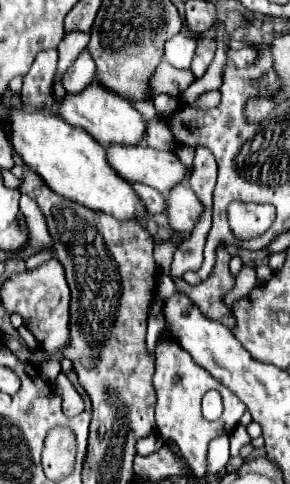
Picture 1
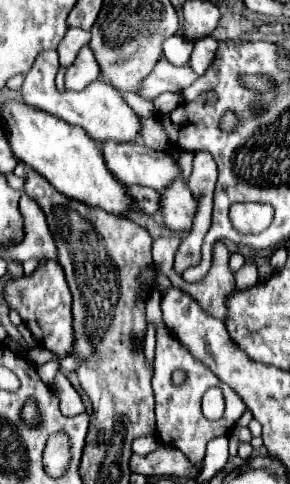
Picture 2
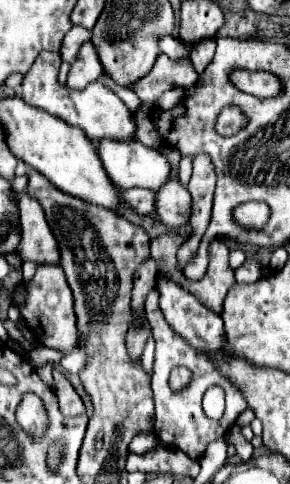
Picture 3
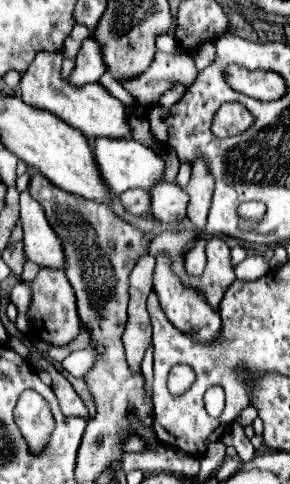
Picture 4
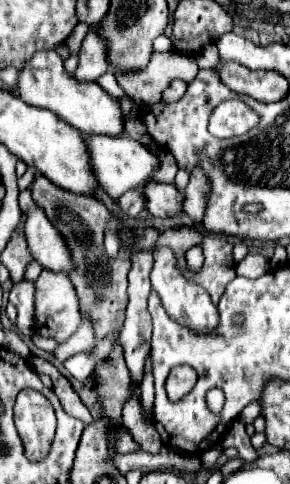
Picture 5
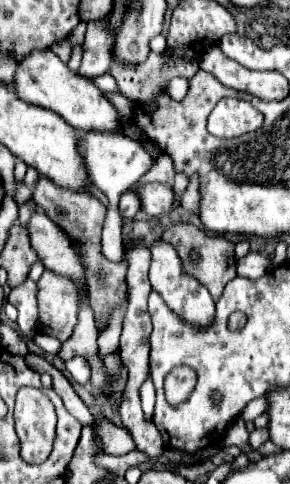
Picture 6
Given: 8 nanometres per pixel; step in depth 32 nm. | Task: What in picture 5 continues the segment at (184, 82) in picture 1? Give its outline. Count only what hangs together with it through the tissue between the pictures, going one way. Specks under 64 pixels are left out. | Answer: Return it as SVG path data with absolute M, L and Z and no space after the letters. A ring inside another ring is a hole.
M154 52L140 72L116 72L114 76L130 100L138 104L156 104L172 80L180 78L190 82L196 74L198 64L194 58L174 52Z

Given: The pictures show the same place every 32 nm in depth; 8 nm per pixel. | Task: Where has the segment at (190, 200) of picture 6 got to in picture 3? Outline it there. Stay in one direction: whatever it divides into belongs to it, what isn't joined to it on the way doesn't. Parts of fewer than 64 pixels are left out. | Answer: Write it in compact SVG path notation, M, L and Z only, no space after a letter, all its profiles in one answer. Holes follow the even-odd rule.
M198 154L194 158L194 170L192 170L192 178L188 184L188 192L192 196L192 216L190 216L192 234L184 242L184 246L178 250L180 266L186 266L190 256L196 252L202 234L206 232L206 226L210 222L214 186L216 186L214 166L206 154Z

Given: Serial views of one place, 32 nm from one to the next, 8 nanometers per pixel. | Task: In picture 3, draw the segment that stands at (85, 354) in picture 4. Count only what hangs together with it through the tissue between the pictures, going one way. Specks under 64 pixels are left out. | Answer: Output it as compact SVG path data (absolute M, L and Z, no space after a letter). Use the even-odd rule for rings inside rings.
M74 349L68 356L62 358L60 366L62 366L64 370L68 370L70 374L76 374L76 376L78 376L78 374L88 366L88 354L81 352L79 349Z

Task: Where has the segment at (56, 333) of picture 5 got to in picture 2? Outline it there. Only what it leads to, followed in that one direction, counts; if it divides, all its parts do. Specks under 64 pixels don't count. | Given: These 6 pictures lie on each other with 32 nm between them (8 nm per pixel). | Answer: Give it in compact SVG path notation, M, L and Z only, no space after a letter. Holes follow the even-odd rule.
M42 262L36 272L26 278L18 278L6 284L8 306L20 312L24 324L34 334L34 338L48 350L56 352L60 358L72 352L74 344L74 326L72 326L72 296L64 278L64 270L58 262Z

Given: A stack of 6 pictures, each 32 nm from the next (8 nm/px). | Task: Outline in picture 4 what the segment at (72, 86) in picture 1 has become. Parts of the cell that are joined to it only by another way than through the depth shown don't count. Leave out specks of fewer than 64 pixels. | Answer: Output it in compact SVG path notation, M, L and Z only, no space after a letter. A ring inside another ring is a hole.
M86 38L82 42L82 48L76 56L76 68L70 74L70 82L76 86L88 84L88 82L98 82L98 78L106 72L104 58L100 56L100 46L96 46L96 40Z

